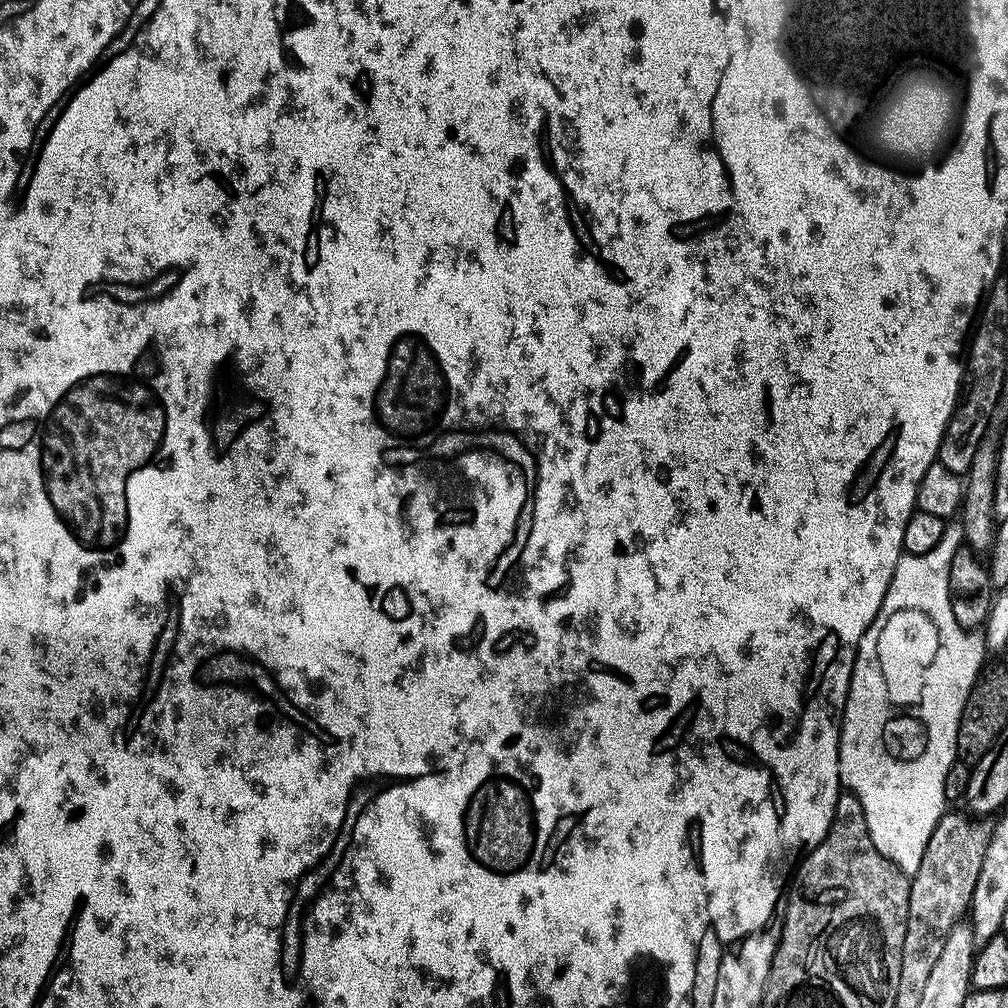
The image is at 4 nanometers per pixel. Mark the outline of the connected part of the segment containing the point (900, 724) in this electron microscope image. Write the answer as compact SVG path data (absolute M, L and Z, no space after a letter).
M946 530L942 534L942 542L930 550L930 554L918 554L910 556L901 555L896 563L894 578L886 590L886 598L876 615L874 634L869 634L860 642L858 655L852 667L852 681L848 687L848 697L844 703L844 711L840 722L840 783L851 795L862 802L862 810L866 818L866 826L870 838L876 849L885 856L894 866L898 866L910 878L915 876L918 866L922 866L922 854L926 854L926 844L930 842L930 836L934 834L934 828L946 814L946 801L943 796L946 774L953 763L958 760L956 755L956 739L958 738L958 726L960 715L968 701L970 690L976 684L976 677L982 671L980 659L986 655L981 641L976 640L971 631L959 624L954 618L954 610L950 602L950 558L954 558L956 551L962 546L962 536L959 531Z

